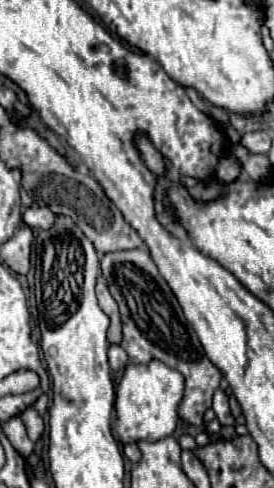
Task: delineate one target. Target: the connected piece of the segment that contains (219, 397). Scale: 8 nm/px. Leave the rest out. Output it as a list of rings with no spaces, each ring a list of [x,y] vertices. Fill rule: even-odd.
[[[218,390],[214,394],[214,406],[212,408],[214,408],[216,418],[222,426],[232,426],[234,424],[234,416],[230,414],[230,406],[228,406],[228,396],[222,390]]]

